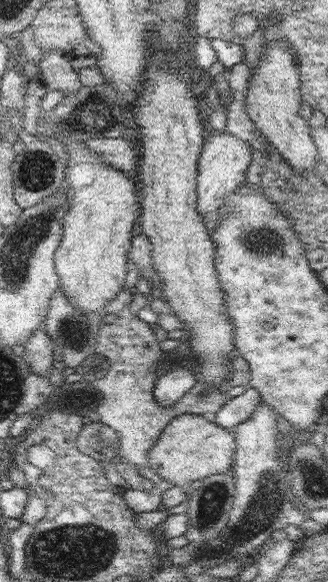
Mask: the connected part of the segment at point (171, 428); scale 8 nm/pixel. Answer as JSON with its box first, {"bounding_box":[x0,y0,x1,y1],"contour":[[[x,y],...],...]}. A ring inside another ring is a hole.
{"bounding_box":[148,414,235,489],"contour":[[[183,414],[167,424],[156,444],[149,449],[148,467],[154,468],[162,480],[189,489],[205,477],[231,470],[235,451],[233,430],[207,421],[203,415]]]}

